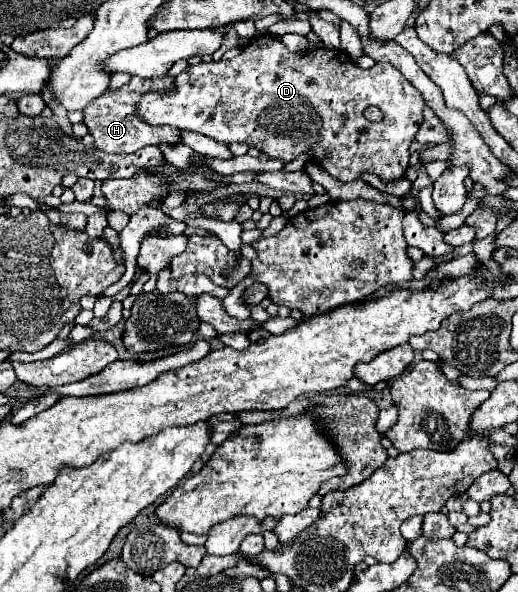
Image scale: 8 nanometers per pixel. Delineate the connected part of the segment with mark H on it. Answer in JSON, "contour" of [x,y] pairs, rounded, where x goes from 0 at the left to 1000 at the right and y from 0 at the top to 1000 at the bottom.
{"contour":[[[253,130],[249,140],[241,140],[234,150],[218,150],[199,157],[191,167],[168,177],[160,184],[164,201],[160,208],[172,215],[172,225],[183,235],[183,248],[203,255],[203,258],[257,258],[280,245],[303,245],[303,242],[346,242],[346,218],[330,215],[295,215],[288,208],[276,208],[264,198],[261,177],[268,164],[280,154],[311,154],[311,150],[330,150],[334,133],[330,130],[307,130],[307,133],[268,133]]]}

